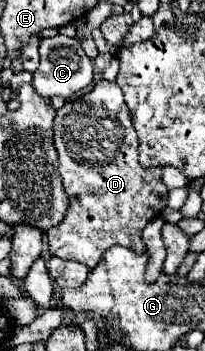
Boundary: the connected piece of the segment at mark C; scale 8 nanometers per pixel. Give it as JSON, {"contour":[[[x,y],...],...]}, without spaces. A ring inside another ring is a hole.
{"contour":[[[55,35],[49,39],[41,39],[39,45],[41,65],[33,73],[33,87],[43,97],[63,97],[63,99],[77,99],[77,93],[87,91],[93,85],[93,61],[81,49],[81,43],[75,37]]]}

